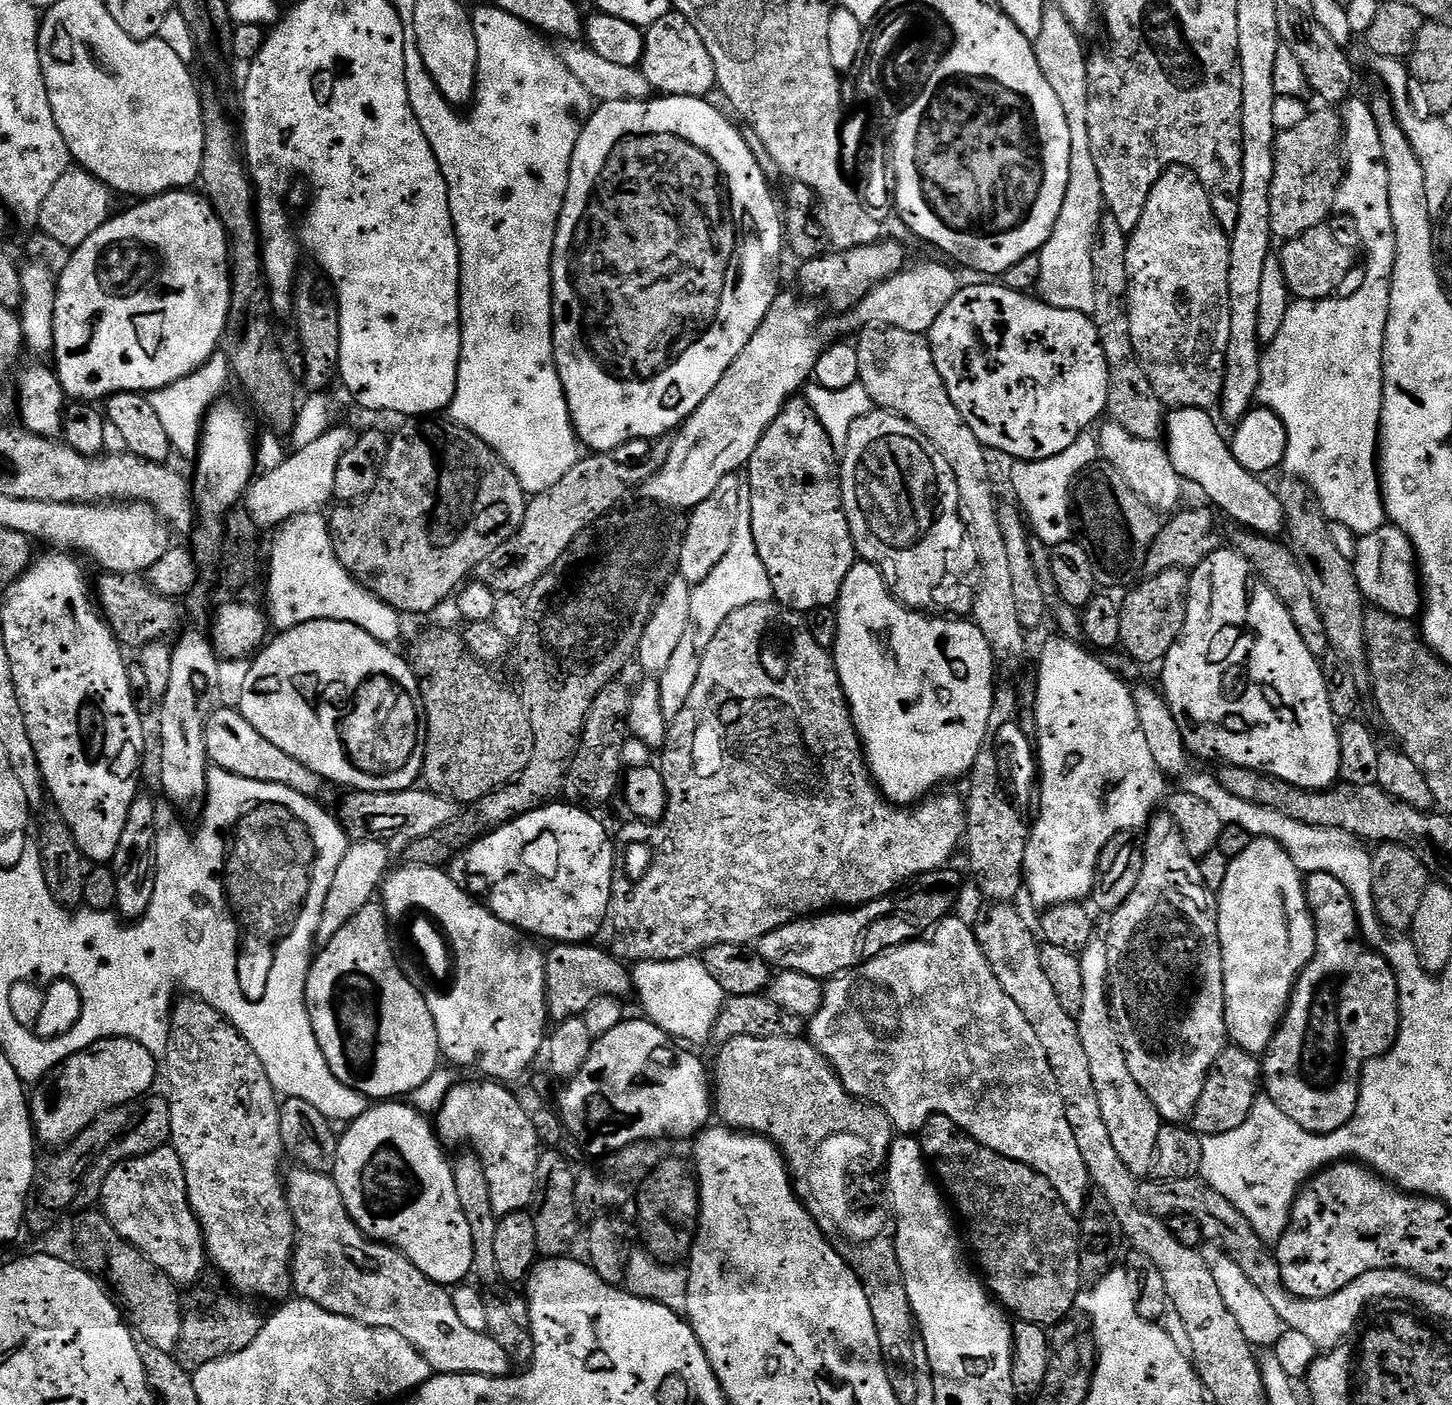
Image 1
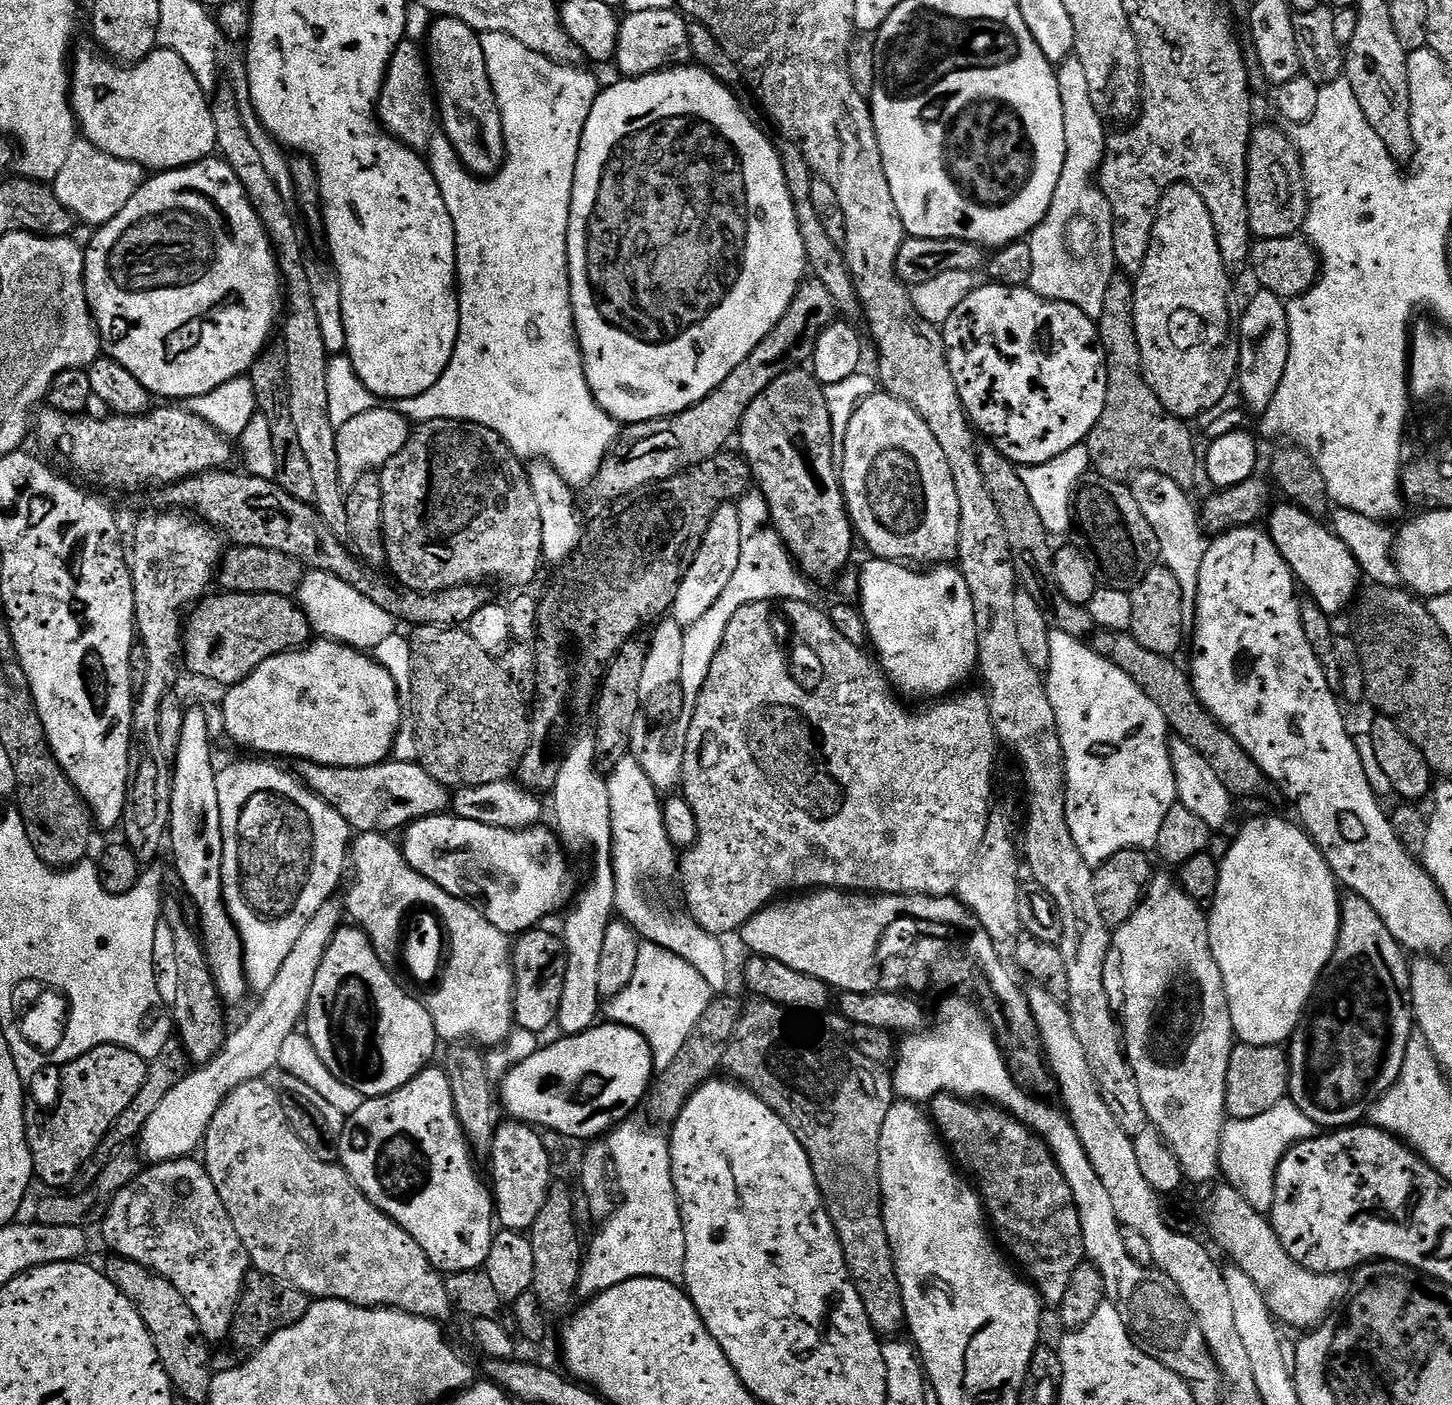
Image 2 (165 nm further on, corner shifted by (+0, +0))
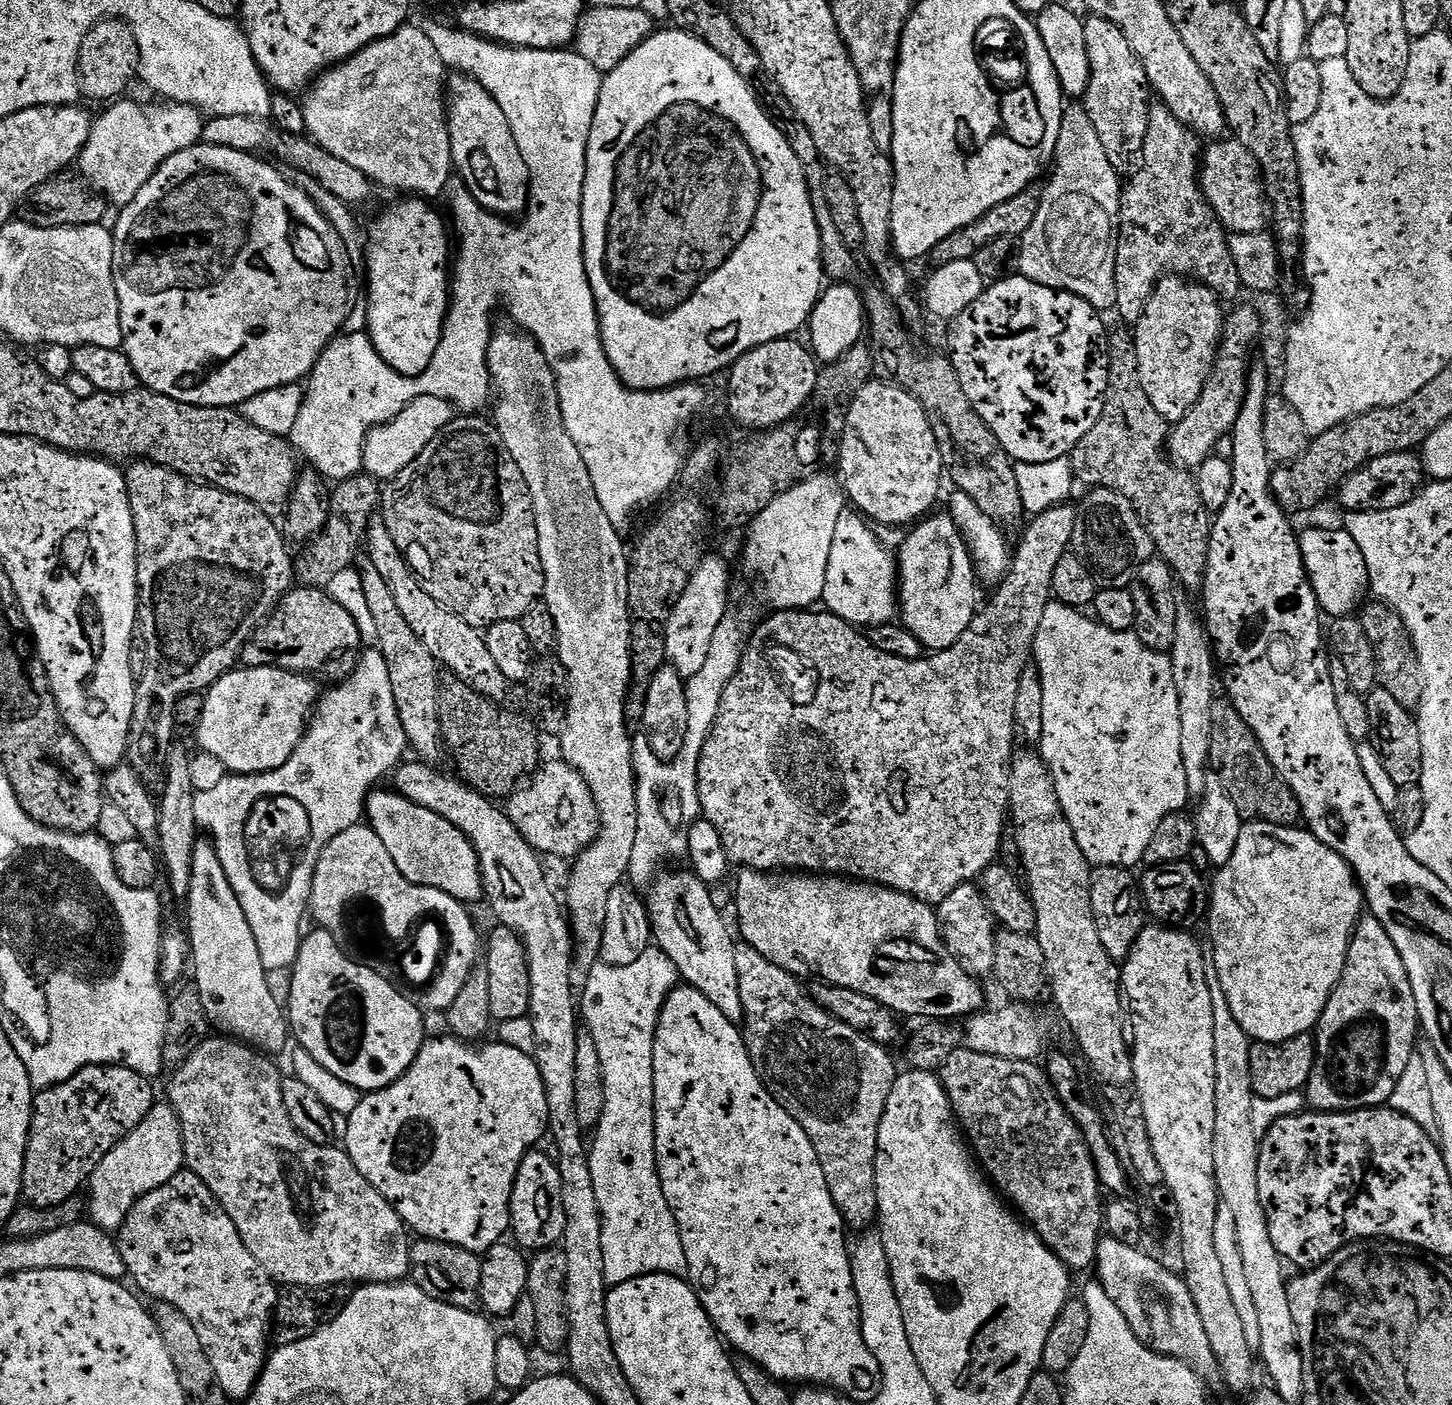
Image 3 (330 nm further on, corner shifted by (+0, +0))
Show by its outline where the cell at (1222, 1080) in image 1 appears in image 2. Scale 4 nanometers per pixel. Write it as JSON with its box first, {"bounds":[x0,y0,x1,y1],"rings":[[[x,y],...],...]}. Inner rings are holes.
{"bounds":[1225,1043,1291,1120],"rings":[[[1237,1043],[1230,1054],[1230,1066],[1226,1074],[1225,1113],[1234,1120],[1249,1120],[1258,1118],[1258,1114],[1266,1114],[1266,1110],[1278,1106],[1278,1102],[1289,1095],[1291,1073],[1290,1056],[1283,1047]]]}

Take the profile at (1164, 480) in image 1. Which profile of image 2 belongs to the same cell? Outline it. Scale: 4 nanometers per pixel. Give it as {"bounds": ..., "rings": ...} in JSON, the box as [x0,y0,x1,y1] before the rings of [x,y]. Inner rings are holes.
{"bounds":[1130,472,1209,626],"rings":[[[1137,472],[1131,477],[1130,487],[1138,510],[1146,514],[1146,522],[1150,522],[1154,534],[1158,534],[1163,567],[1168,568],[1170,574],[1178,578],[1178,586],[1182,586],[1182,622],[1185,626],[1195,625],[1198,578],[1202,574],[1202,558],[1209,546],[1206,533],[1198,523],[1197,505],[1195,508],[1189,493],[1166,474]]]}

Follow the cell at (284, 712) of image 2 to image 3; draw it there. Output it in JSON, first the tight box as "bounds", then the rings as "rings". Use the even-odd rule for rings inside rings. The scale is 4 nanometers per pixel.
{"bounds":[196,666,318,776],"rings":[[[243,666],[237,667],[235,670],[225,672],[224,677],[216,681],[211,688],[207,689],[206,695],[203,697],[204,709],[200,712],[200,721],[196,724],[196,740],[199,751],[206,754],[214,754],[214,758],[218,758],[218,762],[222,762],[222,766],[228,768],[229,773],[239,774],[241,776],[257,776],[259,772],[270,772],[282,766],[294,754],[295,748],[309,726],[309,719],[313,713],[318,699],[318,687],[315,679],[307,676],[299,676],[296,672],[287,672],[281,668],[246,668]]]}

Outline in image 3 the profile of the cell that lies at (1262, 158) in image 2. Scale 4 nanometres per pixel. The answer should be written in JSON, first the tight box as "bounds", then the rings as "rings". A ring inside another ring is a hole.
{"bounds":[1200,138,1270,234],"rings":[[[1220,138],[1203,149],[1200,162],[1200,188],[1214,214],[1232,234],[1263,232],[1270,224],[1270,205],[1264,192],[1264,179],[1258,162],[1246,146],[1235,138]]]}

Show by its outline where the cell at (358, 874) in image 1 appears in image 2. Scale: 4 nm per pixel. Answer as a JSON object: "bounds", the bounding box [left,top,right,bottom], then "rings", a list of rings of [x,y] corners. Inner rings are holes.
{"bounds":[138,898,344,1165],"rings":[[[331,898],[320,906],[282,963],[270,990],[259,993],[257,1000],[260,1001],[245,1018],[244,1024],[238,1025],[233,1032],[231,1029],[219,1054],[208,1064],[189,1071],[182,1082],[166,1094],[166,1099],[154,1109],[154,1114],[150,1114],[150,1122],[146,1122],[138,1137],[139,1155],[149,1165],[191,1157],[195,1153],[192,1151],[203,1145],[206,1130],[224,1099],[238,1086],[265,1079],[269,1075],[267,1072],[277,1071],[283,1043],[297,1031],[296,1026],[299,1022],[301,1025],[307,1015],[314,980],[334,934],[343,923],[342,918],[344,904],[341,899]]]}

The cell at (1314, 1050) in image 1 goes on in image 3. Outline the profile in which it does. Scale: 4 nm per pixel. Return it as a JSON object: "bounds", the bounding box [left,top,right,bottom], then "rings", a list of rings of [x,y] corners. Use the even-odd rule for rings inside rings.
{"bounds":[1306,914,1420,1112],"rings":[[[1370,914],[1361,915],[1355,930],[1352,931],[1352,941],[1348,947],[1348,957],[1344,963],[1340,980],[1334,986],[1334,990],[1322,1010],[1320,1021],[1314,1029],[1316,1057],[1314,1058],[1314,1070],[1310,1074],[1306,1089],[1307,1103],[1318,1112],[1357,1112],[1359,1108],[1378,1108],[1387,1105],[1394,1094],[1394,1086],[1398,1086],[1398,1078],[1402,1078],[1406,1066],[1410,1066],[1410,1058],[1417,1051],[1416,1032],[1418,1036],[1419,1028],[1420,1015],[1414,1002],[1414,990],[1410,986],[1410,974],[1406,974],[1406,962],[1402,962],[1402,954],[1398,954],[1398,946],[1394,946],[1394,942],[1390,942],[1390,934],[1386,934],[1386,926],[1382,926],[1382,922],[1378,922],[1378,918],[1374,918]]]}

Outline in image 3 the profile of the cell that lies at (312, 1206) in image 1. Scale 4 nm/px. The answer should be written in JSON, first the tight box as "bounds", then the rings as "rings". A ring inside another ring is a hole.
{"bounds":[166,1038,412,1290],"rings":[[[209,1038],[202,1041],[195,1050],[188,1055],[186,1062],[179,1065],[175,1069],[176,1072],[172,1076],[172,1081],[168,1084],[168,1096],[166,1096],[167,1103],[171,1104],[175,1108],[178,1118],[180,1119],[180,1125],[182,1126],[182,1146],[184,1147],[184,1162],[186,1168],[192,1171],[194,1174],[198,1174],[198,1178],[202,1182],[206,1182],[206,1186],[210,1186],[210,1190],[214,1194],[214,1198],[218,1198],[218,1202],[222,1206],[222,1210],[226,1210],[226,1214],[230,1214],[230,1222],[234,1222],[234,1226],[238,1230],[238,1234],[242,1238],[242,1242],[246,1242],[246,1250],[250,1250],[250,1254],[254,1254],[254,1258],[258,1258],[258,1262],[262,1267],[266,1269],[268,1275],[272,1277],[273,1281],[279,1282],[284,1286],[295,1286],[297,1288],[311,1288],[313,1290],[327,1290],[332,1287],[333,1284],[346,1284],[349,1286],[363,1286],[366,1284],[395,1284],[403,1281],[405,1277],[412,1271],[412,1244],[408,1236],[410,1237],[409,1229],[406,1227],[403,1218],[396,1213],[396,1208],[386,1198],[382,1198],[382,1194],[378,1194],[378,1190],[374,1190],[374,1186],[370,1186],[370,1182],[366,1182],[366,1178],[358,1170],[358,1166],[354,1166],[354,1162],[349,1158],[347,1151],[340,1146],[329,1146],[326,1144],[315,1144],[310,1142],[302,1134],[298,1134],[298,1130],[294,1130],[294,1126],[290,1122],[290,1114],[286,1114],[286,1106],[282,1102],[282,1086],[284,1080],[280,1072],[271,1064],[267,1055],[261,1054],[257,1049],[235,1039],[235,1038]]]}

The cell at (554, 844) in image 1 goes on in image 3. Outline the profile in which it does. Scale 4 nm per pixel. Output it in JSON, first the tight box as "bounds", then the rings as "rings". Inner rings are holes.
{"bounds":[366,790,484,906],"rings":[[[373,790],[367,798],[366,820],[374,834],[382,838],[382,846],[386,846],[390,858],[394,858],[394,866],[398,866],[410,882],[442,890],[465,906],[472,906],[476,899],[484,896],[484,876],[474,846],[462,830],[434,814],[434,810],[410,802],[395,790]]]}

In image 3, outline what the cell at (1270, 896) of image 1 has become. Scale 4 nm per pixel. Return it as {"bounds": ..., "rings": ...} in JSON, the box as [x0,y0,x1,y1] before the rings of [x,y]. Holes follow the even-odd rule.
{"bounds":[1206,820,1365,1044],"rings":[[[1249,820],[1244,829],[1238,834],[1238,846],[1234,846],[1234,854],[1230,854],[1230,862],[1219,865],[1216,881],[1210,884],[1210,903],[1206,925],[1212,935],[1212,952],[1210,948],[1210,964],[1214,969],[1214,975],[1222,986],[1222,994],[1226,994],[1226,1002],[1230,1006],[1230,1014],[1234,1014],[1238,1026],[1248,1035],[1249,1041],[1261,1044],[1285,1044],[1290,1038],[1307,1036],[1315,1029],[1320,1021],[1322,1010],[1339,982],[1344,969],[1344,963],[1348,957],[1348,947],[1352,941],[1352,931],[1360,921],[1365,911],[1364,892],[1360,889],[1360,883],[1352,868],[1330,846],[1318,842],[1318,838],[1311,832],[1300,826],[1278,826],[1270,822],[1258,822]]]}

